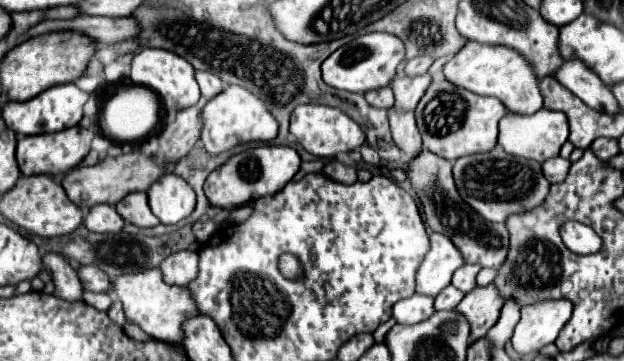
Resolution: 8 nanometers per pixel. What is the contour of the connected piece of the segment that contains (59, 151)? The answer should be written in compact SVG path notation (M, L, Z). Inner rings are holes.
M80 126L66 128L62 132L52 132L52 134L22 136L18 140L18 148L16 148L16 160L18 160L20 172L24 176L32 176L32 174L58 176L58 174L64 174L66 170L76 168L86 158L86 154L90 152L92 138L94 138L94 134L86 128L80 128Z

